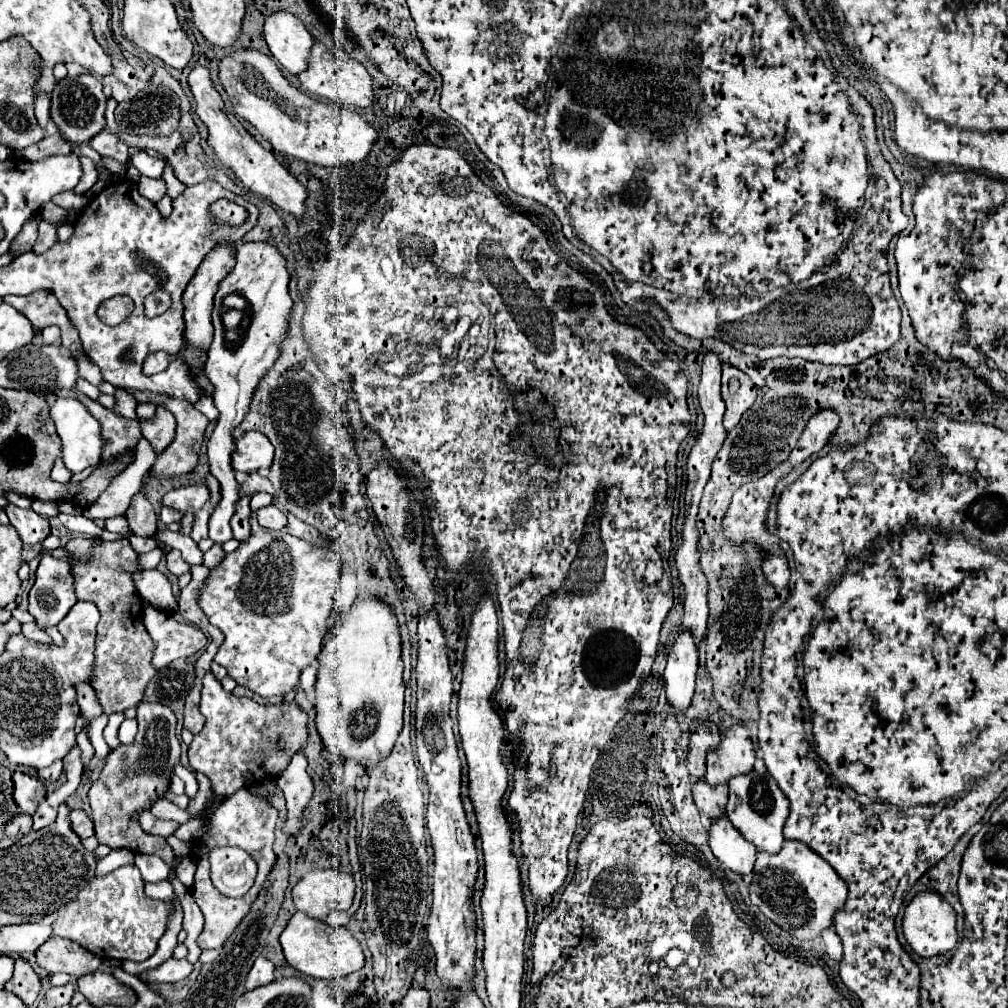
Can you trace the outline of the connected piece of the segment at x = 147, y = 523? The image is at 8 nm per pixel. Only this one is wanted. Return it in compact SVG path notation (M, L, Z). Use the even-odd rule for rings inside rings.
M137 492L133 496L133 502L129 506L129 510L125 512L127 520L129 520L129 528L135 536L153 536L157 530L155 524L155 510L153 506L149 506L149 502L145 500L143 492Z

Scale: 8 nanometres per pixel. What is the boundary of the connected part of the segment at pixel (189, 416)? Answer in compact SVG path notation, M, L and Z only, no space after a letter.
M127 390L127 392L133 394L137 402L151 402L155 406L163 405L169 412L173 413L177 421L175 440L169 444L169 448L163 454L157 456L157 460L155 460L155 464L151 468L151 474L153 476L165 476L165 478L175 478L175 476L183 476L183 474L191 472L195 468L195 464L197 464L197 454L199 454L199 448L201 448L201 442L203 442L205 428L209 424L207 418L201 412L197 412L185 400L177 400L177 398L149 392L149 390Z

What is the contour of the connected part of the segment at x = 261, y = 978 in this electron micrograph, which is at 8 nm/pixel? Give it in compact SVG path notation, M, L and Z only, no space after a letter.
M259 956L259 958L255 960L249 976L247 976L247 982L245 982L247 990L253 990L253 988L257 988L257 986L265 986L265 984L273 982L273 980L275 980L273 972L275 972L275 966L273 966L267 958Z

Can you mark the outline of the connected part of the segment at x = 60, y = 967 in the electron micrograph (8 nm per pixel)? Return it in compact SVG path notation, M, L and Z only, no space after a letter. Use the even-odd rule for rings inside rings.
M49 938L37 948L35 958L37 966L47 970L49 974L65 972L75 978L87 972L95 972L103 962L99 956L83 950L76 942L63 938L59 938L59 942L55 938Z

